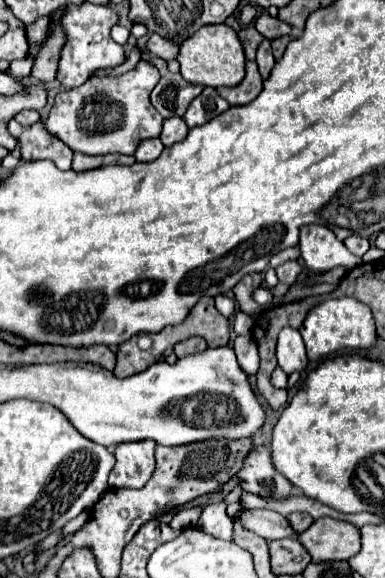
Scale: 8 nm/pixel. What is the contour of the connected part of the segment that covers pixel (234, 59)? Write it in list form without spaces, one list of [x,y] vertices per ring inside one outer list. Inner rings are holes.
[[[209,24],[199,28],[191,38],[187,38],[177,54],[181,64],[181,76],[191,84],[201,86],[237,86],[245,76],[245,54],[235,30],[227,24]]]

